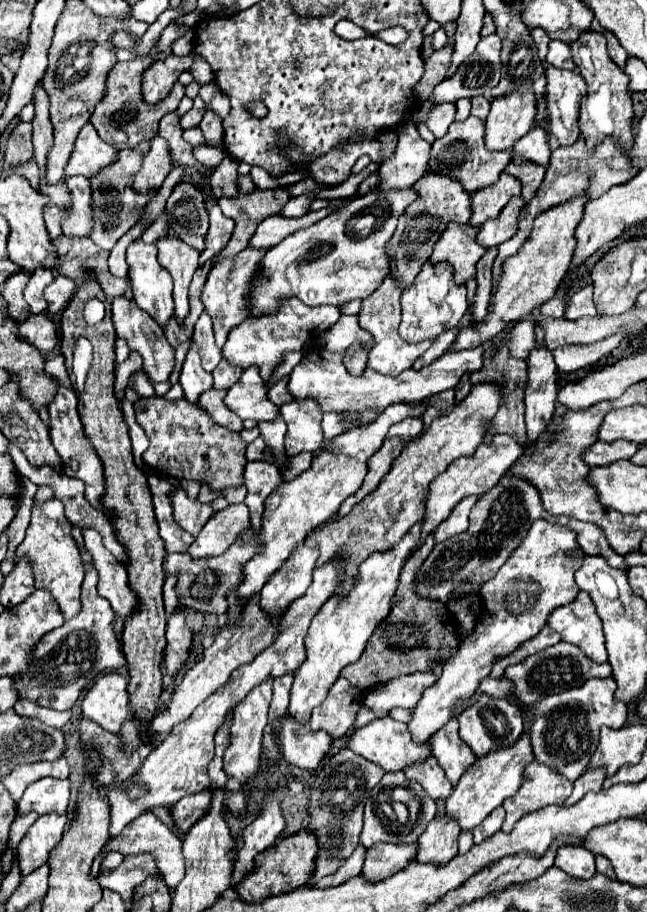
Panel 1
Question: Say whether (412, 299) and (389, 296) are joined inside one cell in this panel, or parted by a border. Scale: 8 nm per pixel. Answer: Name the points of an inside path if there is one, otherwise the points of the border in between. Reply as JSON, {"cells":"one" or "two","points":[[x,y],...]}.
{"cells":"two","points":[[406,287],[400,299],[402,320],[400,321],[399,334],[407,342],[412,343],[434,339]]}

